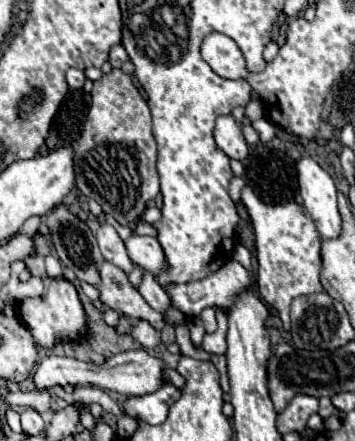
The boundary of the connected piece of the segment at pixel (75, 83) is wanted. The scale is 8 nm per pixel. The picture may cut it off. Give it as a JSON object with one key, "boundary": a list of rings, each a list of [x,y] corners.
{"boundary":[[[70,69],[66,73],[66,83],[70,89],[82,89],[84,81],[86,81],[86,77],[84,77],[84,71],[80,71],[80,69]]]}

